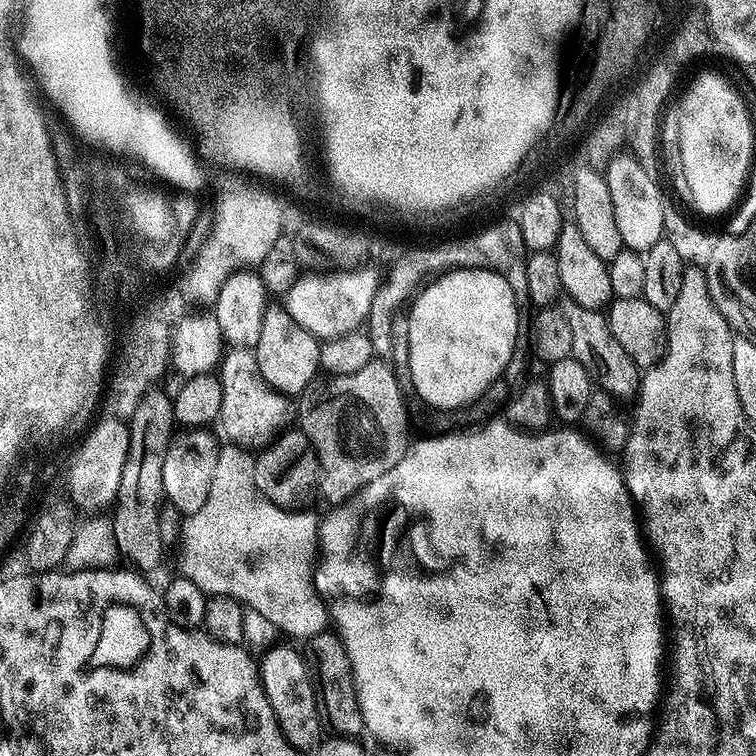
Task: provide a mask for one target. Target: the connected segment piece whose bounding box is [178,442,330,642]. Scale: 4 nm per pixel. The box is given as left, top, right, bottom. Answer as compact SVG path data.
M228 442L220 448L220 462L214 470L214 482L206 506L182 520L179 575L190 578L208 596L229 596L262 618L274 622L281 633L297 636L300 642L329 627L325 601L316 592L314 561L318 556L318 520L308 510L289 510L274 506L256 484L256 461L253 453Z

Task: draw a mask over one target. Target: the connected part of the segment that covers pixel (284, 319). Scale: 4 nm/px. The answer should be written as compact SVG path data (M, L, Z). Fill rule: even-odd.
M265 307L262 318L262 334L258 334L258 346L254 349L258 370L262 370L262 378L276 392L283 392L289 398L299 397L308 384L317 379L320 366L321 341L298 326L294 318L290 318L287 307Z

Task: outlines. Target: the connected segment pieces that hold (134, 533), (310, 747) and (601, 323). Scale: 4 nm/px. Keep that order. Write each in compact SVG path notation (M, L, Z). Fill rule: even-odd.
M163 390L145 392L144 397L137 402L128 424L130 446L126 454L126 466L122 466L122 482L118 482L118 494L114 501L116 516L113 528L119 553L138 564L136 566L142 570L154 567L166 548L158 530L159 510L166 500L162 486L162 462L166 462L166 450L172 441L175 424L172 397Z
M280 646L270 648L263 656L264 661L261 659L258 664L260 681L286 742L290 742L290 746L294 746L301 754L315 753L322 739L322 721L316 701L316 687L312 684L307 662L297 649L295 652L292 648L280 649Z
M571 302L565 303L562 311L566 314L566 322L570 322L570 331L574 338L572 356L578 362L582 362L595 387L617 401L619 399L631 401L640 391L642 372L636 367L630 354L626 354L622 346L618 346L614 334L610 334L607 315L603 311L586 310Z

